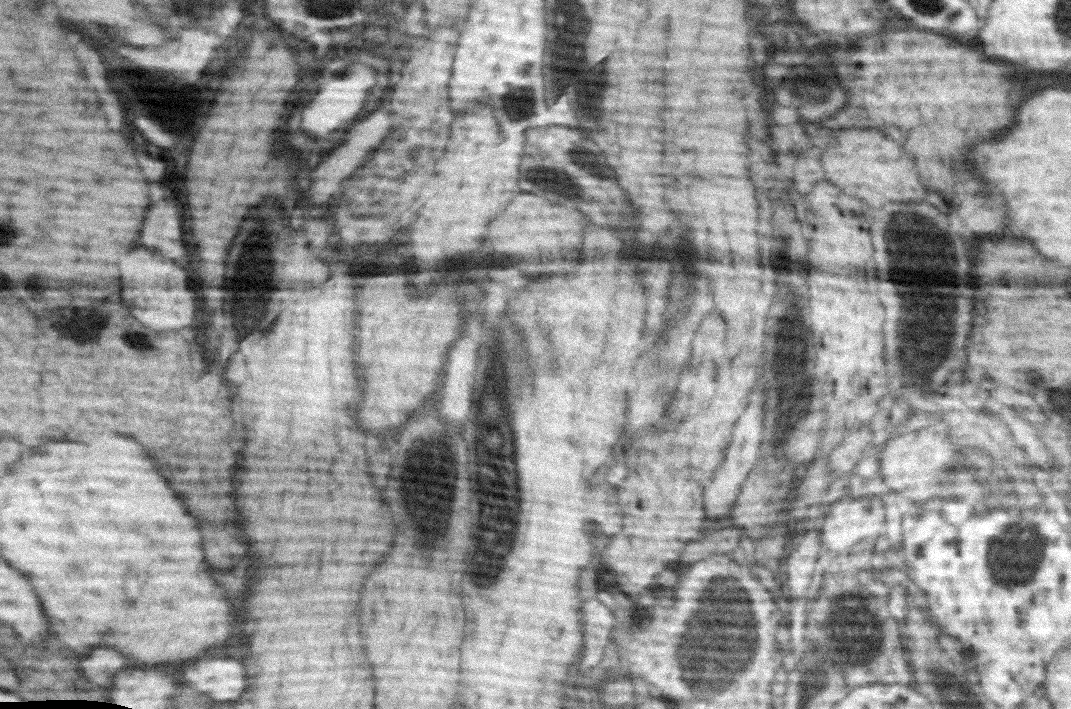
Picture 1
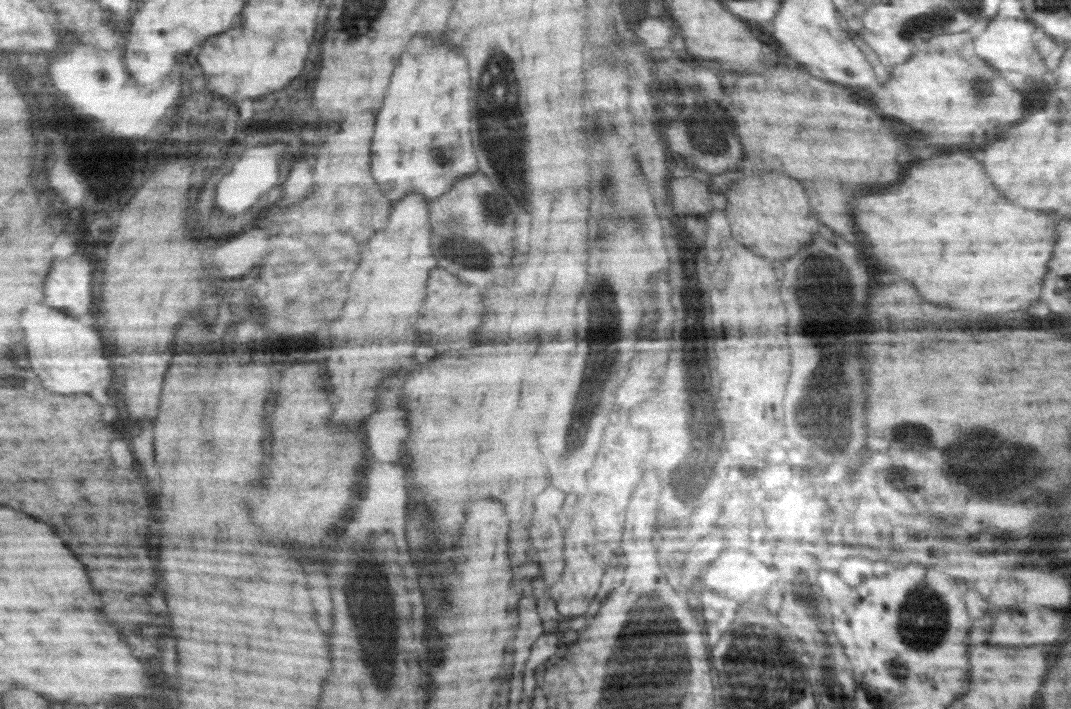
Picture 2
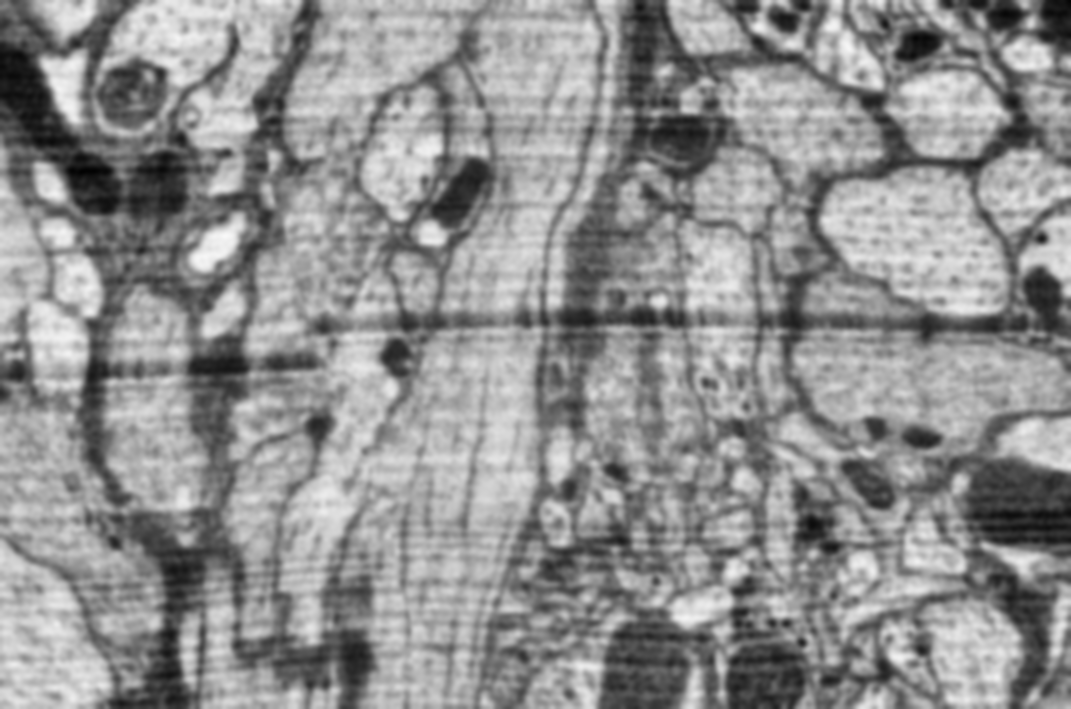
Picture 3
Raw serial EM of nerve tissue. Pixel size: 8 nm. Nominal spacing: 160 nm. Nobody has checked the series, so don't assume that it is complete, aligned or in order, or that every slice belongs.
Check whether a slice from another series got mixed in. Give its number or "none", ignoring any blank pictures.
none

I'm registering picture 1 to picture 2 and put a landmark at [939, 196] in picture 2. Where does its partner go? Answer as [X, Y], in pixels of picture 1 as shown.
[1035, 145]

